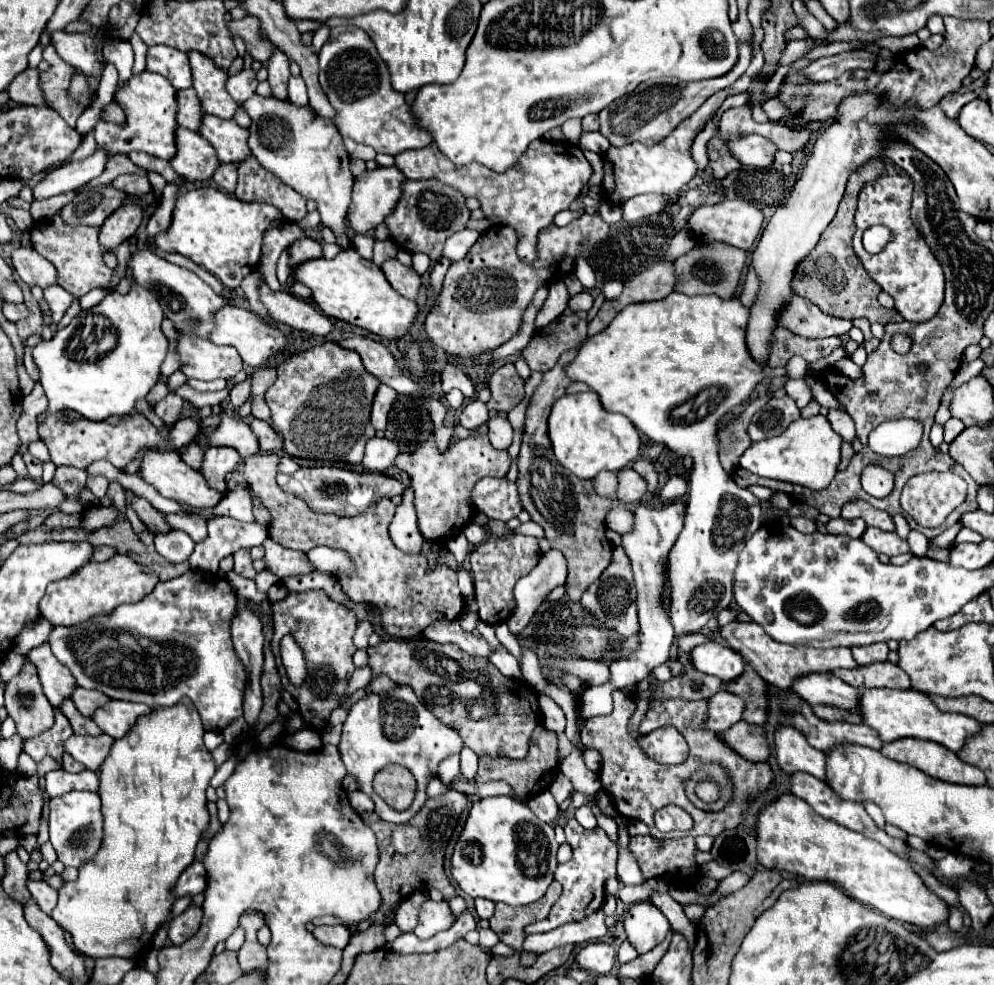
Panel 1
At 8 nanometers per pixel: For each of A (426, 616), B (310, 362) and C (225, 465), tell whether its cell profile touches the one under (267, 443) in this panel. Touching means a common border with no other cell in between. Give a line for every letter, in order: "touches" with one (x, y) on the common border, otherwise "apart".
A: touches (270, 451)
B: touches (278, 434)
C: apart

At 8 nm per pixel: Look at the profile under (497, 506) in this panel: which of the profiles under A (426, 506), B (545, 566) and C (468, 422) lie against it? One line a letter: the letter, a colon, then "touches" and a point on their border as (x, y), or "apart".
A: touches (475, 485)
B: apart
C: apart

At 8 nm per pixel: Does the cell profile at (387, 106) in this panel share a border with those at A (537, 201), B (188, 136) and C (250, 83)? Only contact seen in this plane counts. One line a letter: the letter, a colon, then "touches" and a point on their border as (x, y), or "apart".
A: touches (414, 149)
B: apart
C: apart

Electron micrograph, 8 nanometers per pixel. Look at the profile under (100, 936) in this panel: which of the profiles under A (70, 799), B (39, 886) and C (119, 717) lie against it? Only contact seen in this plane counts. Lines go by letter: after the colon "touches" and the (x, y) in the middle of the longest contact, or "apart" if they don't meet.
A: touches (103, 830)
B: touches (56, 903)
C: touches (133, 724)

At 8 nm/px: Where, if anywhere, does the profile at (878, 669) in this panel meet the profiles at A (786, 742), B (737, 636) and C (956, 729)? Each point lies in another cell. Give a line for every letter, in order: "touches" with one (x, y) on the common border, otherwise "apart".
A: apart
B: touches (845, 668)
C: touches (885, 687)

